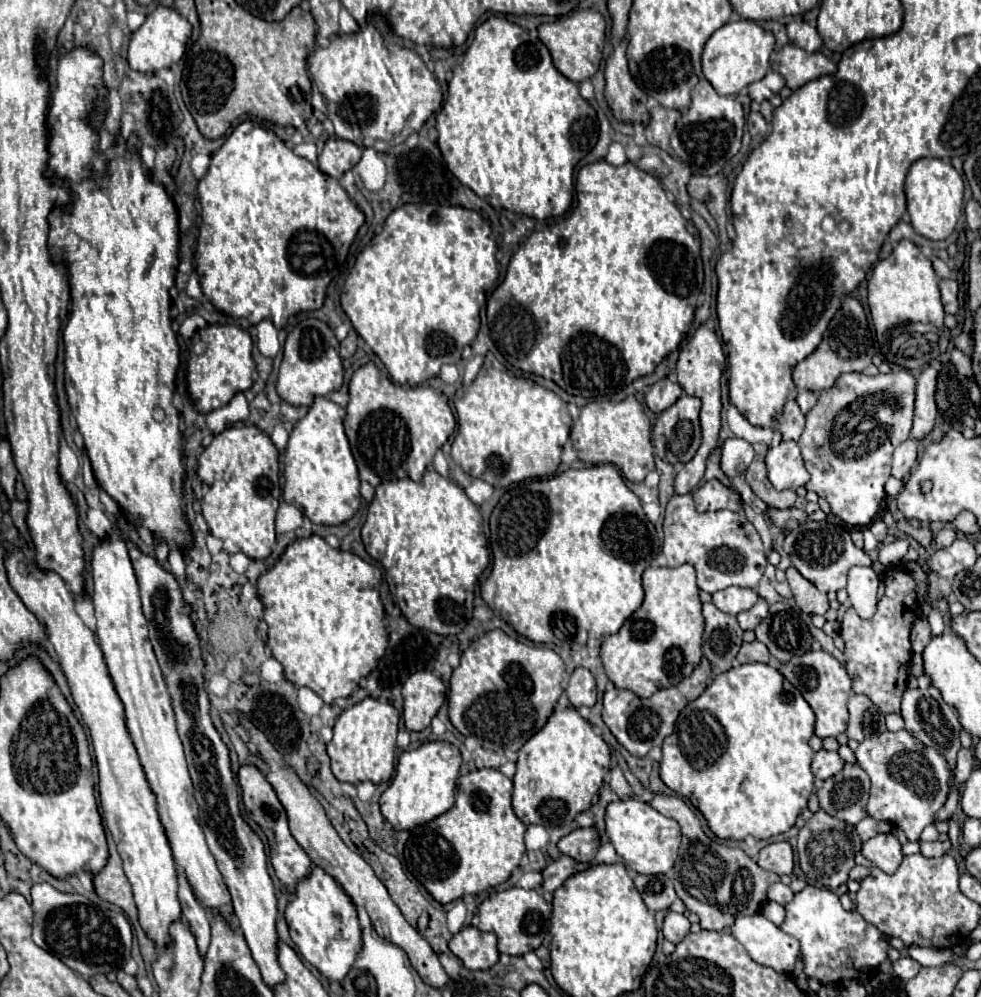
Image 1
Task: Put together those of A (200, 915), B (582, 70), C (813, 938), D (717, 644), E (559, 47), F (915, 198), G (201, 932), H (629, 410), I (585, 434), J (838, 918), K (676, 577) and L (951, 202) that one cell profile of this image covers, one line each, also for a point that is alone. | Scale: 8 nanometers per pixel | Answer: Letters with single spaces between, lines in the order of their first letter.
A G
B E
C J
D
F L
H I
K

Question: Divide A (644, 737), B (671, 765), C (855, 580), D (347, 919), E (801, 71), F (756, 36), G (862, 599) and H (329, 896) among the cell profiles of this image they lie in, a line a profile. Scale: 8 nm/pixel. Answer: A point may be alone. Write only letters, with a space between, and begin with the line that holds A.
A
B
C G
D H
E
F

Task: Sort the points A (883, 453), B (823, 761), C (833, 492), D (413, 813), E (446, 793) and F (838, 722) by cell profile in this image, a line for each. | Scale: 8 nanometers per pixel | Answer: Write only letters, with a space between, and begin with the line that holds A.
A C
B
D E
F

